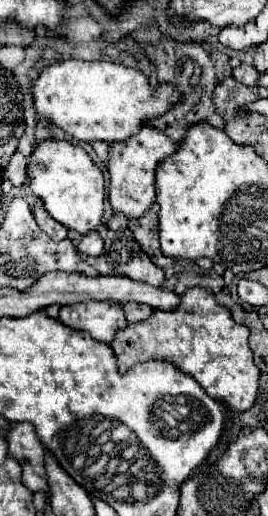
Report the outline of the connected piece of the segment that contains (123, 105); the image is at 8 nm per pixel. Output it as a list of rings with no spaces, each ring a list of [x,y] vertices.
[[[65,60],[45,66],[41,74],[31,80],[31,94],[39,118],[47,118],[51,126],[83,142],[125,140],[137,134],[143,122],[161,116],[181,98],[173,86],[159,84],[151,88],[141,72],[127,66],[85,60]]]

